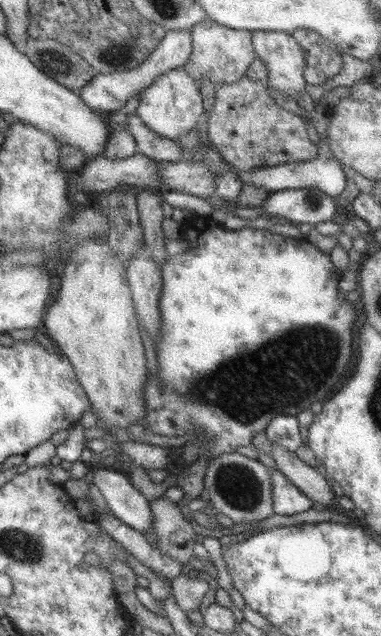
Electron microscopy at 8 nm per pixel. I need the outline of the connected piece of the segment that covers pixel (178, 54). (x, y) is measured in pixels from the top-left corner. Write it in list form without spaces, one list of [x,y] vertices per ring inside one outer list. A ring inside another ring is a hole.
[[[190,28],[187,30],[169,30],[156,45],[154,52],[149,54],[137,68],[112,73],[95,73],[85,86],[79,89],[79,98],[92,110],[93,114],[106,114],[119,110],[132,96],[138,96],[160,74],[175,68],[182,68],[187,63],[191,52]]]

